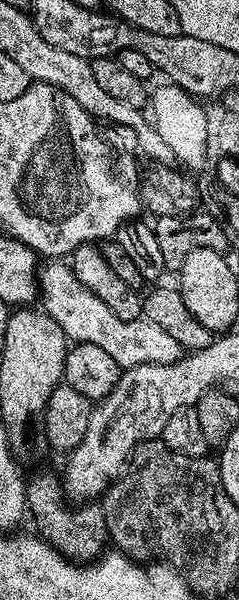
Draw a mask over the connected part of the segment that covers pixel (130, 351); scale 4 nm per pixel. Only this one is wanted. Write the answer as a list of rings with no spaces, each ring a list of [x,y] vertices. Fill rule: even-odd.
[[[47,260],[42,263],[37,274],[37,290],[41,295],[42,309],[61,324],[68,343],[88,342],[109,352],[117,360],[120,368],[140,366],[141,364],[169,364],[183,357],[185,351],[173,336],[169,336],[157,324],[146,320],[121,320],[89,288],[77,280],[70,265],[63,260]]]

